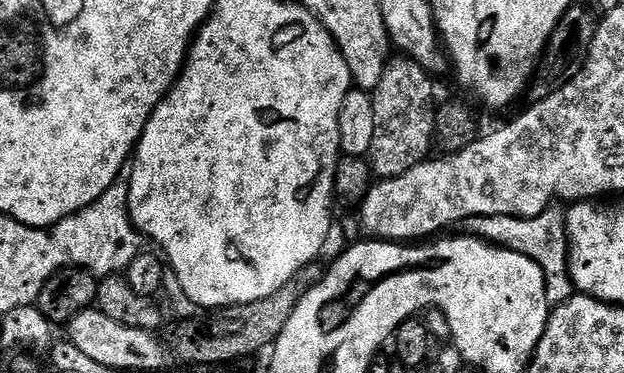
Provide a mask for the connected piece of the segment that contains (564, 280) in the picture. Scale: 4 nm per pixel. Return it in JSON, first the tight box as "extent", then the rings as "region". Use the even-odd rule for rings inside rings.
{"extent":[467,207,575,307],"region":[[[550,207],[544,209],[538,217],[473,217],[468,221],[467,229],[472,236],[479,237],[490,245],[499,245],[519,255],[527,255],[527,259],[531,259],[545,272],[547,299],[550,306],[556,307],[575,296],[573,276],[569,274],[569,240],[565,235],[565,215],[564,208]]]}

